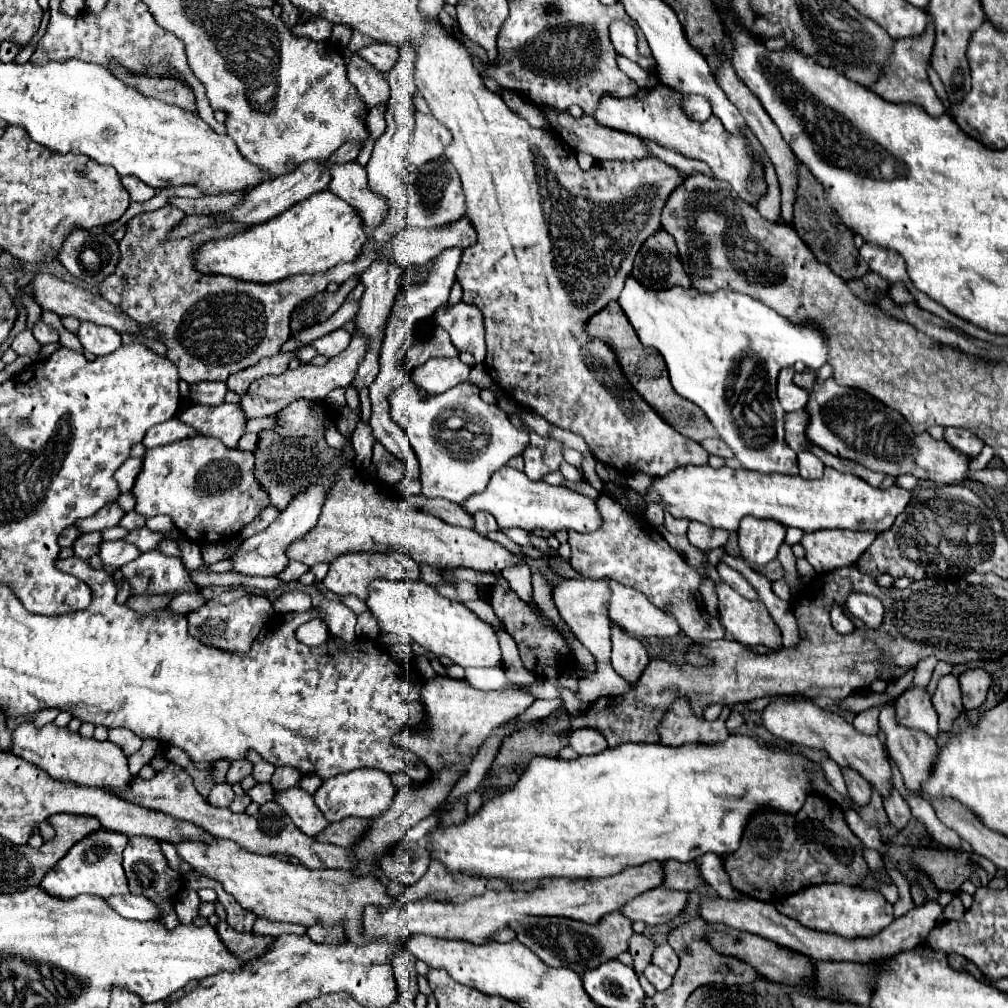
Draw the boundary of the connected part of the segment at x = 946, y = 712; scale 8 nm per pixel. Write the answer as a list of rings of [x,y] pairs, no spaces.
[[[948,674],[942,676],[938,682],[938,688],[932,696],[932,706],[938,714],[938,728],[940,732],[950,732],[954,720],[962,714],[962,696],[960,696],[960,684],[958,678]]]

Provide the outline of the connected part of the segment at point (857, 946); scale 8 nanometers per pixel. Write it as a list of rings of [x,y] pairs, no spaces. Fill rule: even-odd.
[[[740,896],[738,900],[722,900],[722,898],[714,898],[714,900],[706,900],[700,906],[700,914],[706,922],[724,922],[728,926],[734,926],[738,930],[746,930],[750,934],[758,934],[762,938],[768,938],[780,946],[786,946],[790,950],[796,950],[812,960],[842,960],[842,962],[860,962],[860,964],[868,964],[874,960],[882,960],[882,958],[890,958],[902,950],[912,950],[914,946],[918,946],[920,942],[926,940],[926,936],[930,934],[930,930],[934,928],[936,918],[940,916],[942,908],[938,904],[938,900],[928,900],[922,906],[912,908],[908,914],[896,918],[888,928],[884,928],[880,934],[866,938],[866,940],[846,940],[842,936],[832,936],[832,934],[824,934],[824,932],[816,932],[816,930],[808,930],[802,928],[802,924],[798,924],[796,920],[780,914],[774,904],[770,902],[760,902],[754,898],[746,898]]]

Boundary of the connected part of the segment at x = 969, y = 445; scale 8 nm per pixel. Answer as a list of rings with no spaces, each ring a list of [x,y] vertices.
[[[946,428],[944,440],[960,454],[968,456],[968,458],[976,458],[984,446],[984,442],[974,436],[972,432],[966,432],[964,428]]]

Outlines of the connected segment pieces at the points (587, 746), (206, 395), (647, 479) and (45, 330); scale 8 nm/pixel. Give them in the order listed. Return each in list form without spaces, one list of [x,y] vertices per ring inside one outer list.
[[[580,728],[572,732],[570,748],[578,754],[598,754],[608,748],[608,742],[596,728]]]
[[[200,382],[200,386],[190,386],[190,400],[194,404],[218,406],[224,402],[226,384],[224,382]]]
[[[632,472],[632,474],[626,476],[626,484],[628,484],[632,490],[636,490],[638,494],[644,494],[646,488],[650,486],[650,482],[652,482],[652,476],[642,474],[642,472]]]
[[[42,320],[34,326],[34,336],[36,336],[36,340],[42,342],[42,344],[52,344],[52,342],[58,342],[58,340],[60,340],[56,328],[46,326]]]

